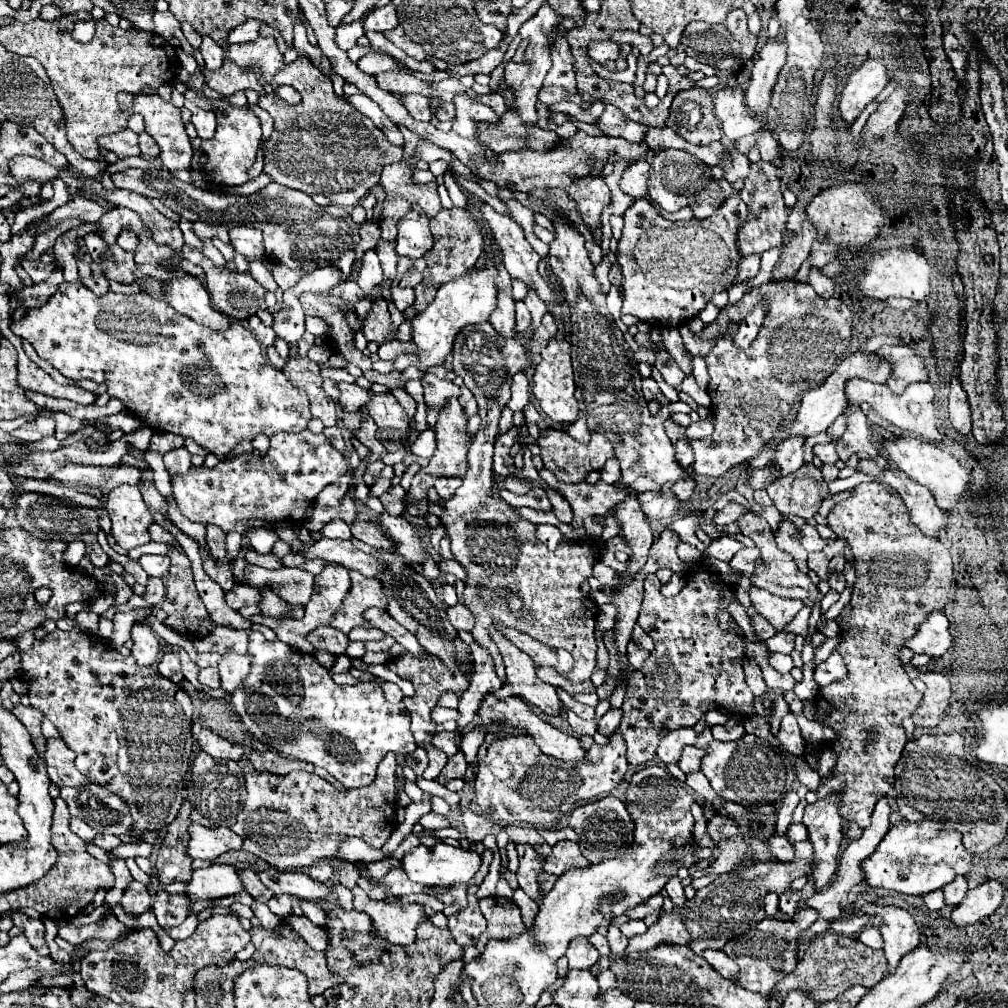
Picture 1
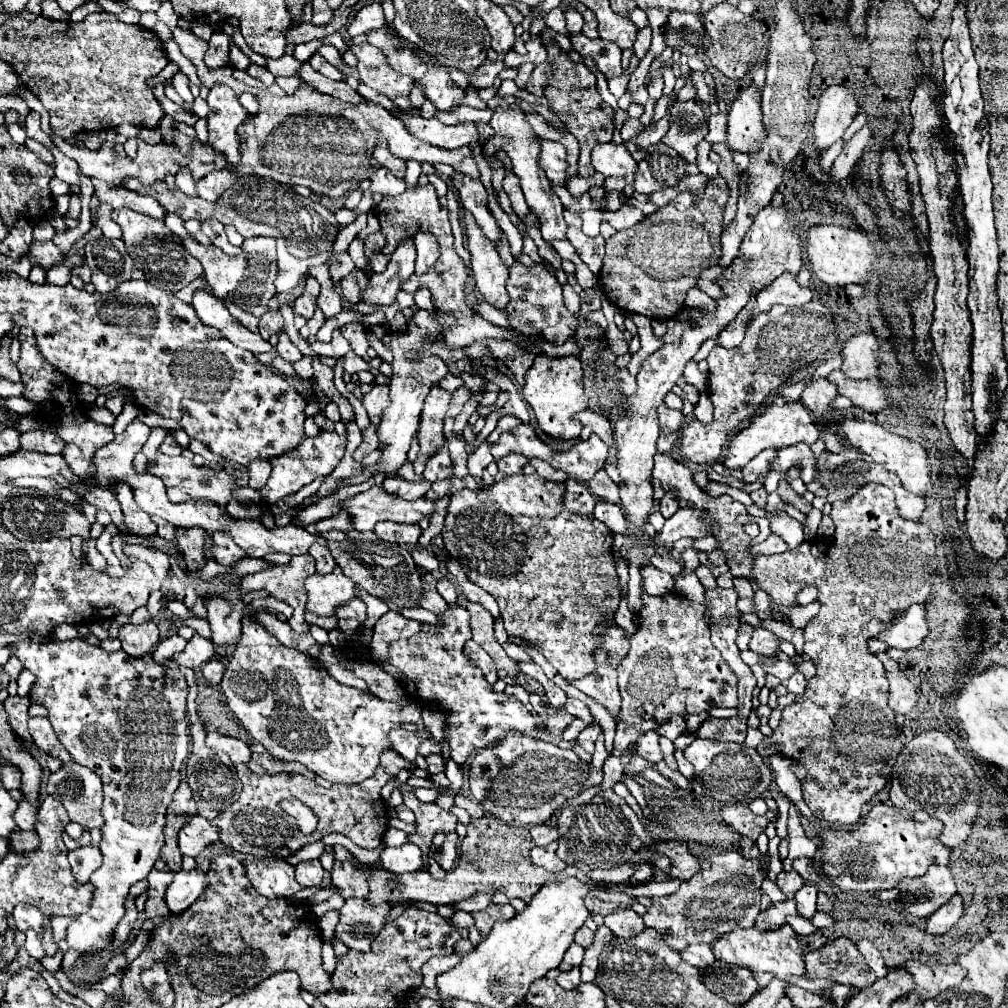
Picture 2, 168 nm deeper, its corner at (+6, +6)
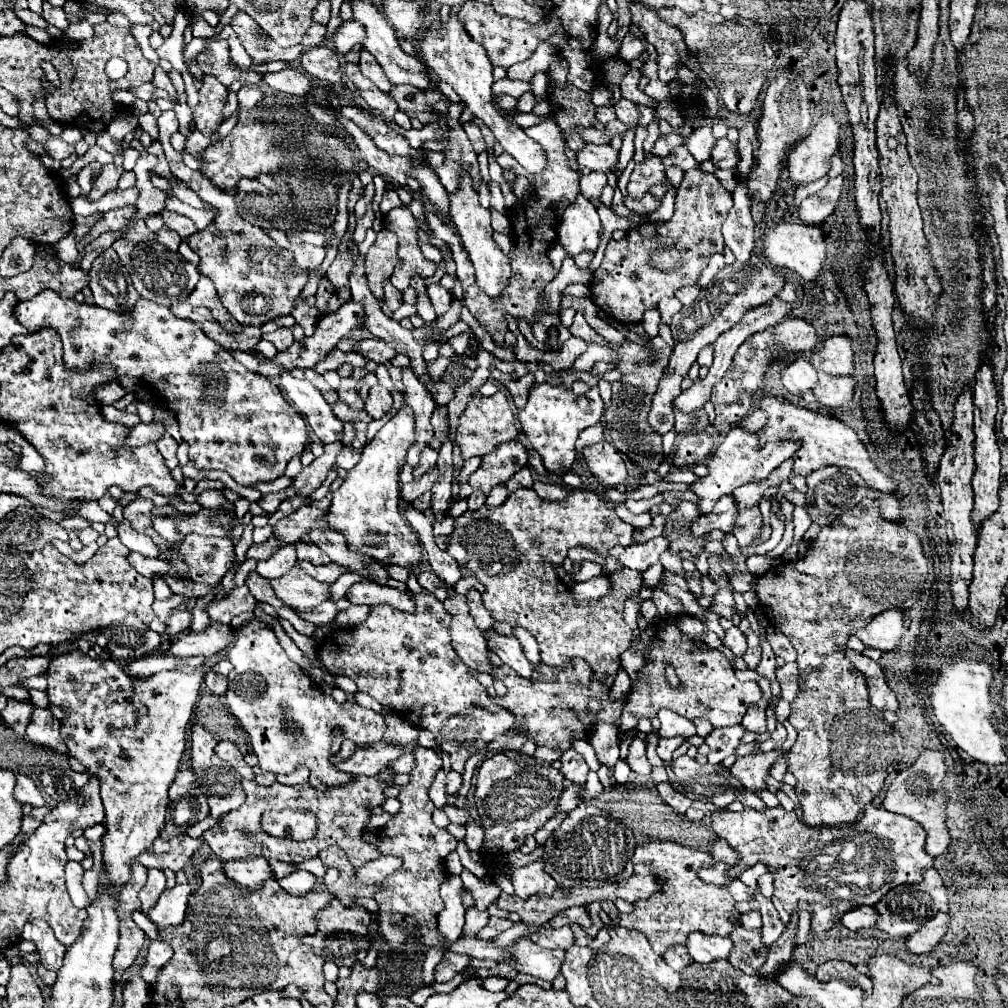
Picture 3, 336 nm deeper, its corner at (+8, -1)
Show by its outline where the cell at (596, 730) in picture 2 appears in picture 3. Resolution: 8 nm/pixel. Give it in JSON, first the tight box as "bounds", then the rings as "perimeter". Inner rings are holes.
{"bounds":[560,750,588,786],"perimeter":[[[568,750],[560,756],[560,760],[562,760],[562,768],[560,768],[562,776],[572,784],[584,786],[586,774],[588,774],[588,764],[584,762],[582,754],[578,754],[576,750]]]}

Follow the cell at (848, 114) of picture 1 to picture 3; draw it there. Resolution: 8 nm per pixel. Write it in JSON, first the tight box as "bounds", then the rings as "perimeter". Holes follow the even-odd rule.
{"bounds":[788,114,838,184],"perimeter":[[[824,114],[816,128],[788,154],[790,180],[800,184],[810,184],[820,180],[830,170],[830,158],[838,150],[838,124],[834,116]]]}

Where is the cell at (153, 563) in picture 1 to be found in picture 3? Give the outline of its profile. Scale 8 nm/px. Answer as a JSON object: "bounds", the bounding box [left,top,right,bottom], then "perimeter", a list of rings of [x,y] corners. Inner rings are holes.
{"bounds":[154,578,172,600],"perimeter":[[[154,578],[154,594],[156,594],[156,600],[166,600],[172,596],[172,590],[164,578]]]}

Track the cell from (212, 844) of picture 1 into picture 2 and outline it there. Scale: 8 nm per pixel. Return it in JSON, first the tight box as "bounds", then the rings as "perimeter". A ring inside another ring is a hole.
{"bounds":[180,817,218,857],"perimeter":[[[192,817],[182,829],[180,829],[180,853],[196,857],[204,847],[218,841],[214,825],[210,825],[204,817]]]}

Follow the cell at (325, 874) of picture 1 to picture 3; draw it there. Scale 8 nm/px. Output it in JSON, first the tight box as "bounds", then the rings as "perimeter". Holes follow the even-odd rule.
{"bounds":[278,870,316,896],"perimeter":[[[296,870],[296,872],[288,874],[286,878],[278,880],[278,884],[280,884],[288,894],[304,896],[304,894],[308,894],[308,892],[312,890],[314,880],[316,880],[314,874],[310,874],[310,872],[302,872],[302,870]]]}

